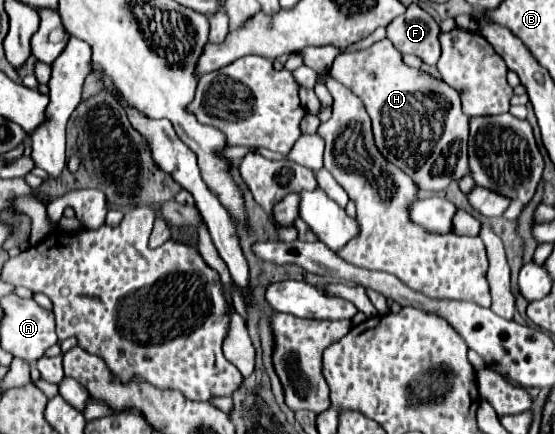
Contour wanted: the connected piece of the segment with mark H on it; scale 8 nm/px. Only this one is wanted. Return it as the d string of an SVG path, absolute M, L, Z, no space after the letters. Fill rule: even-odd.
M388 38L366 50L338 54L330 76L350 88L372 118L378 150L398 168L406 170L420 190L440 192L452 180L470 174L468 166L468 116L462 112L458 90L428 72L404 64L402 54Z

